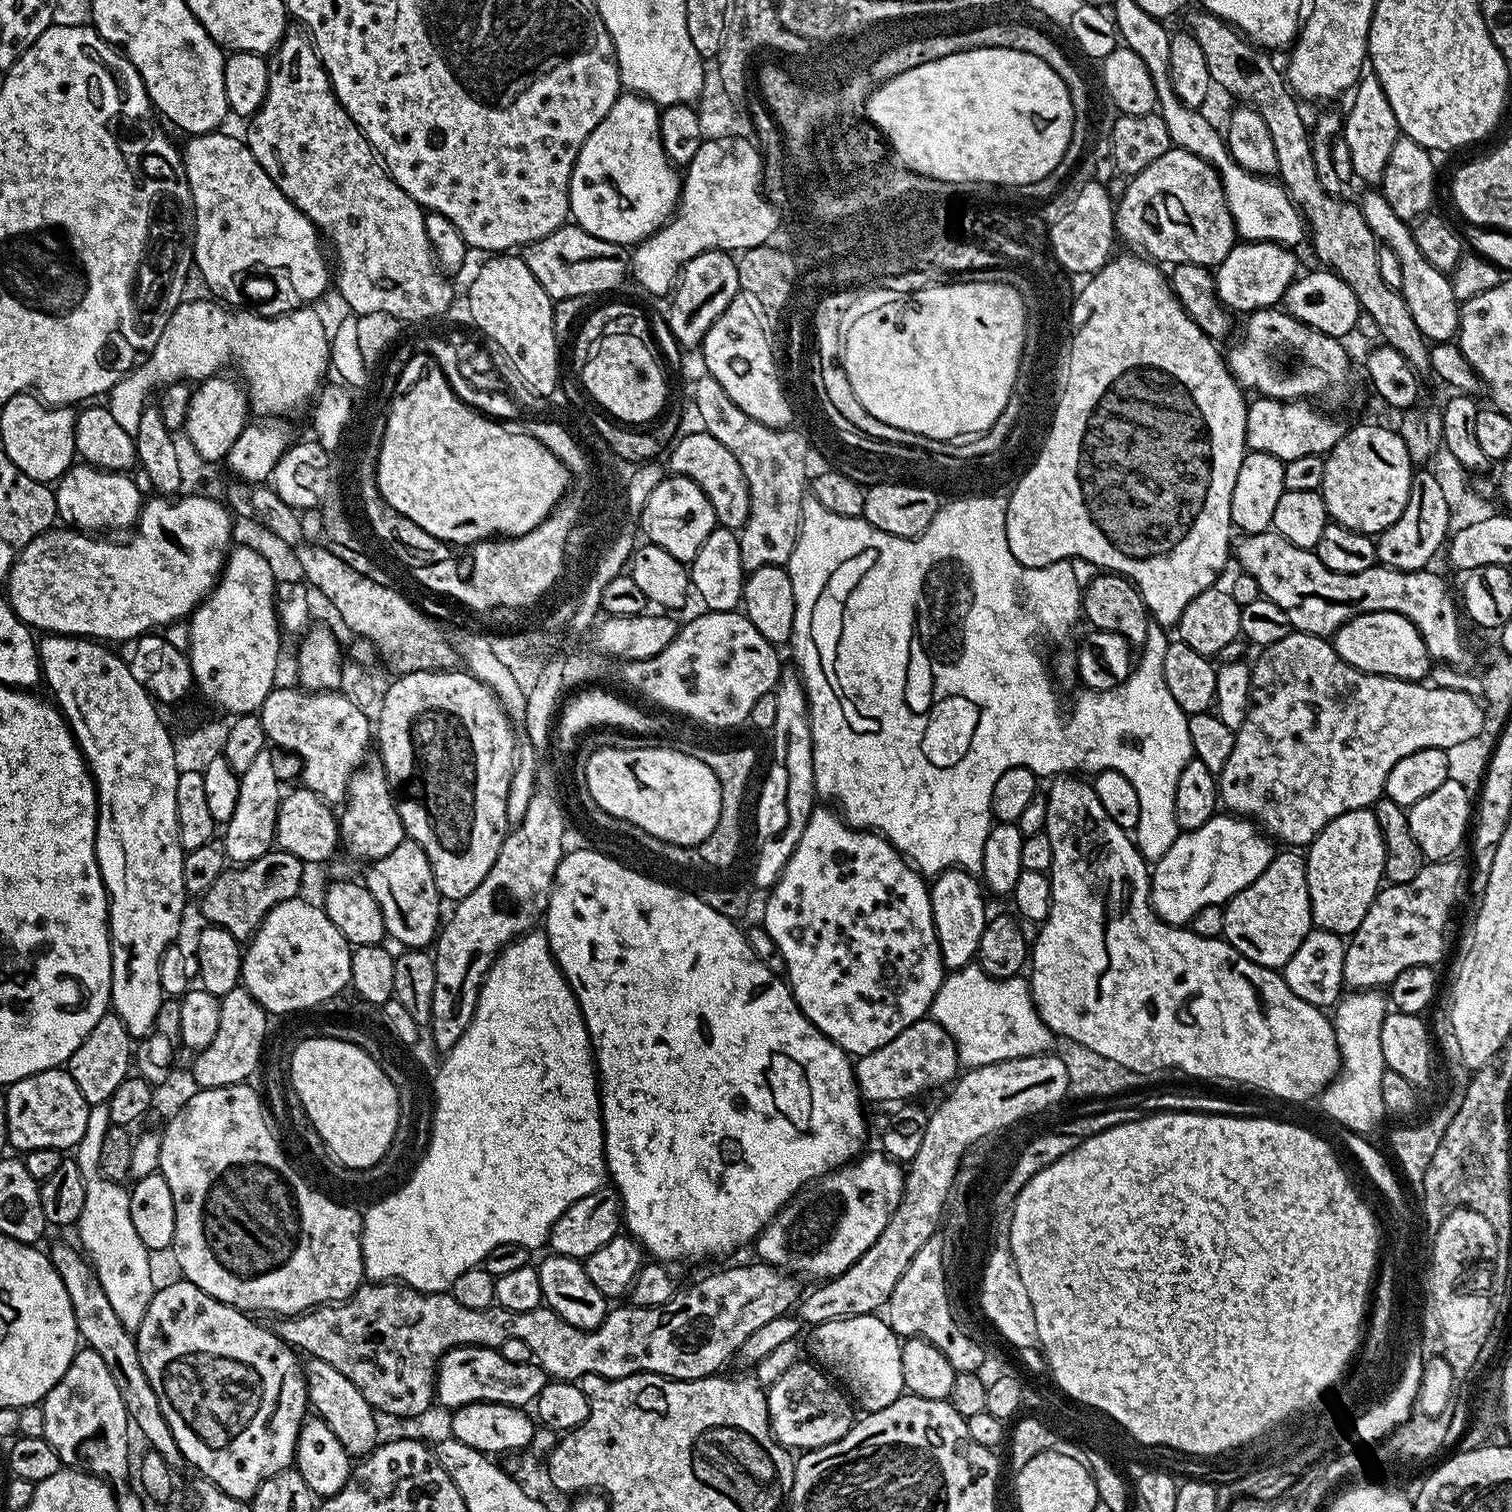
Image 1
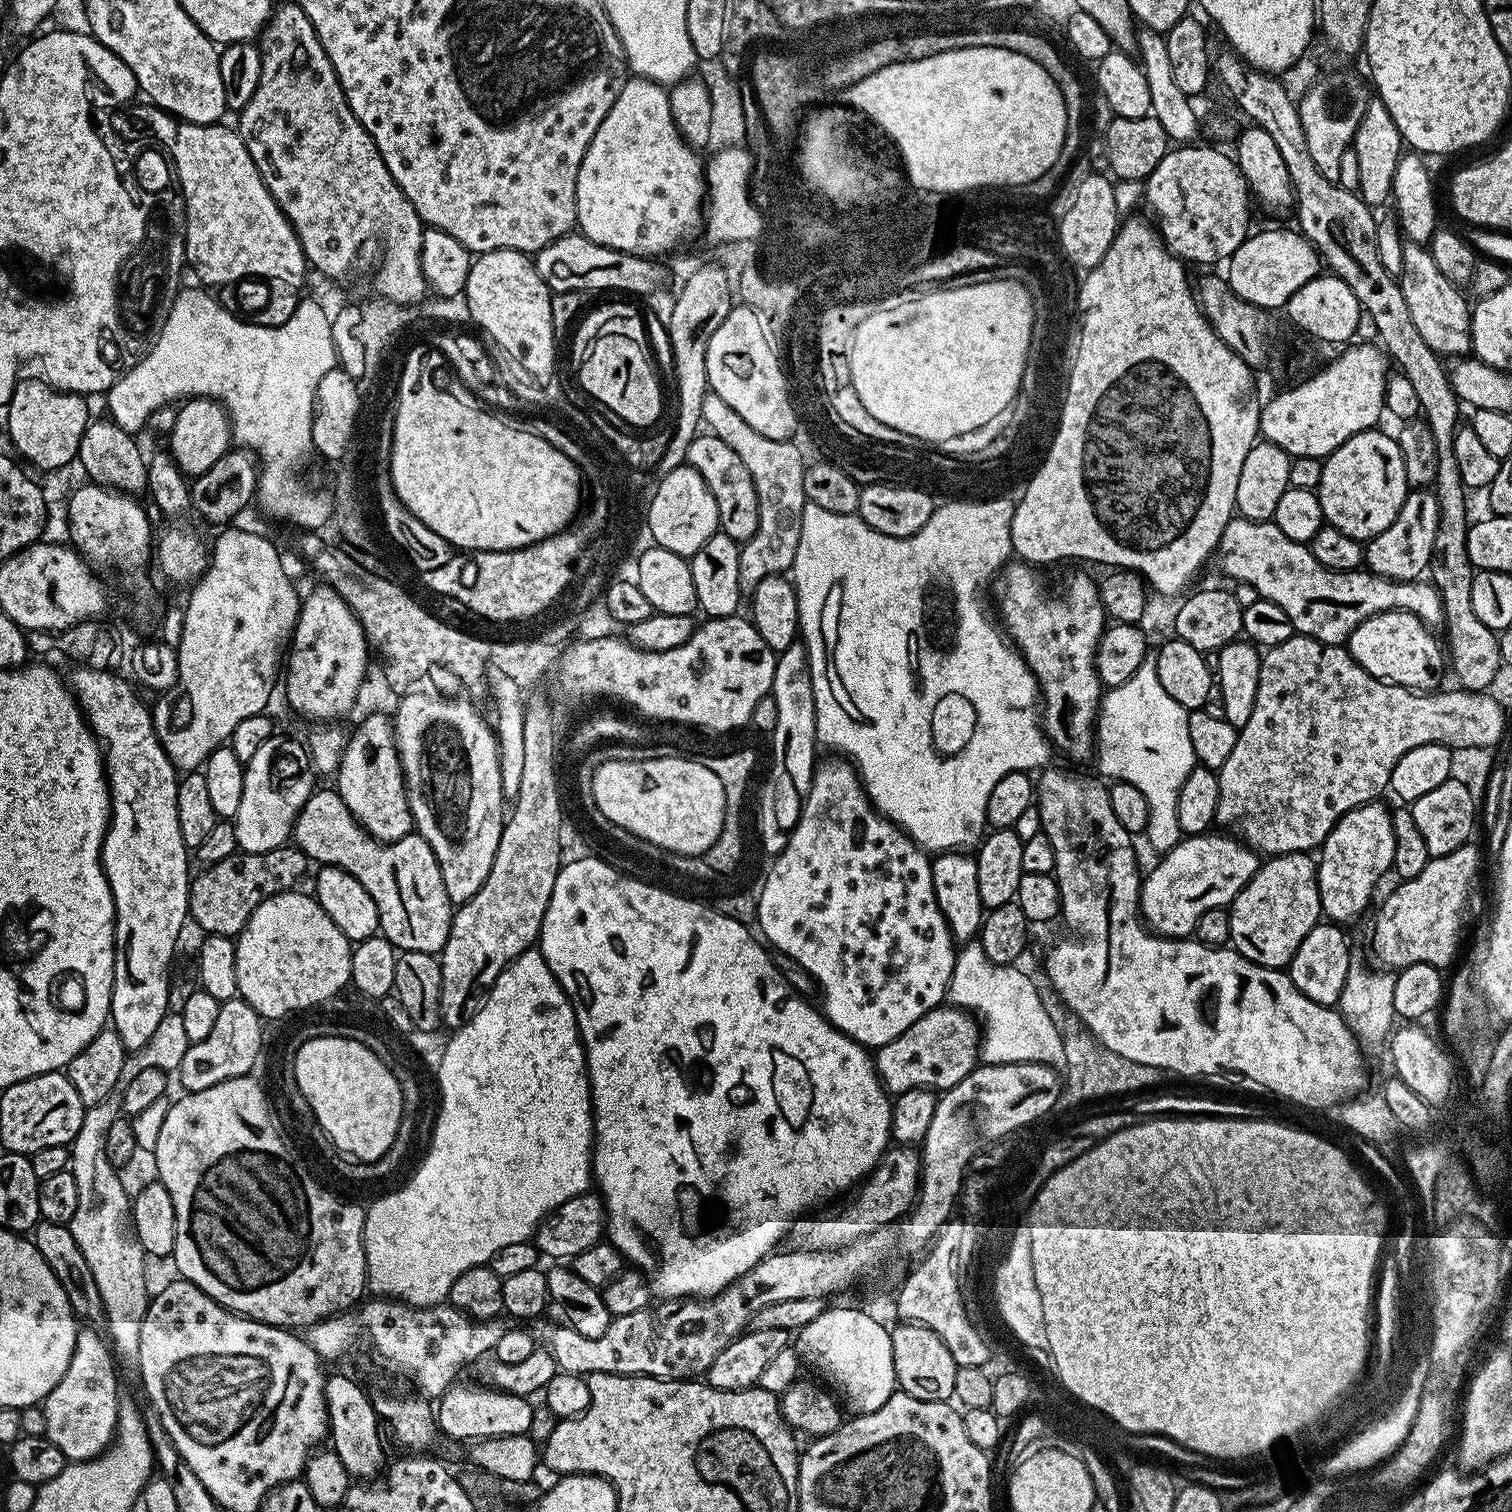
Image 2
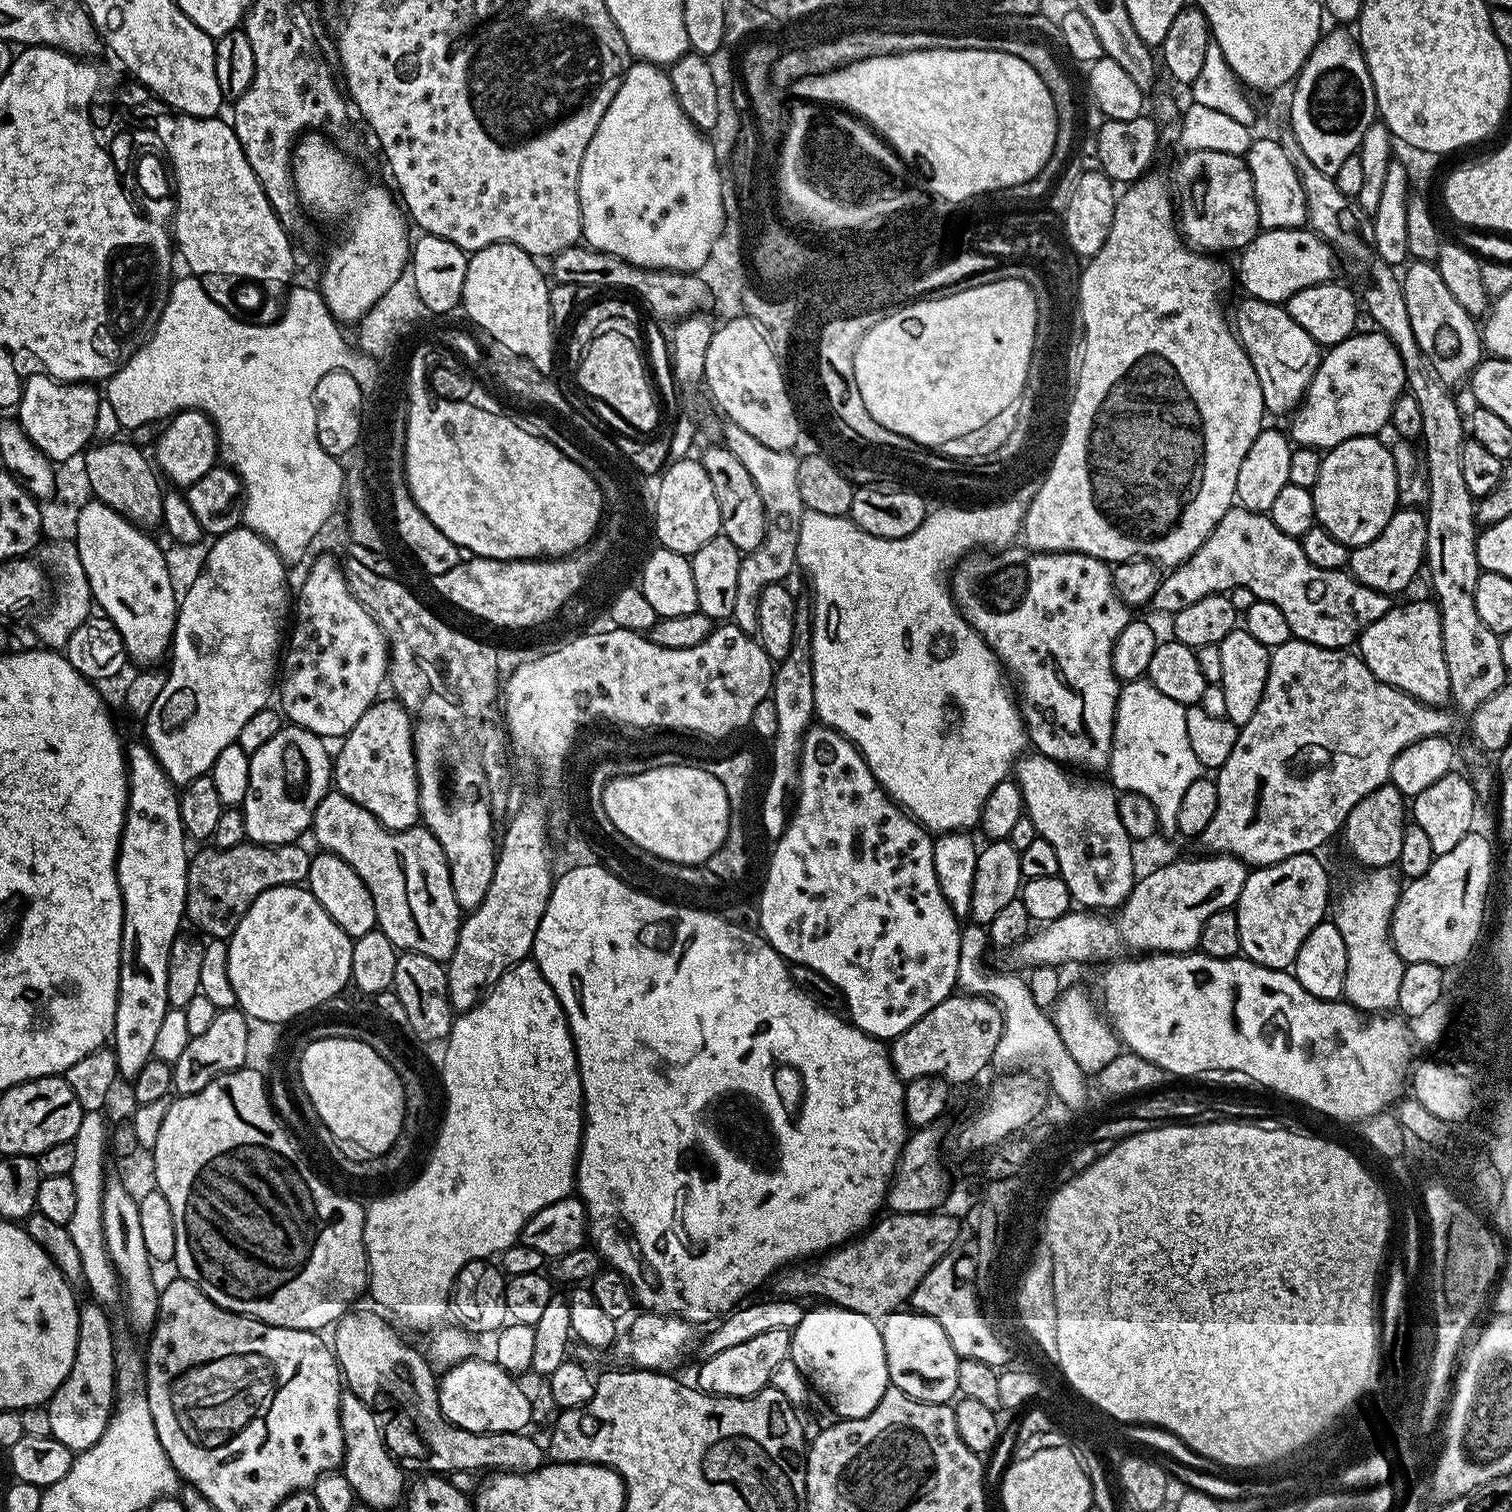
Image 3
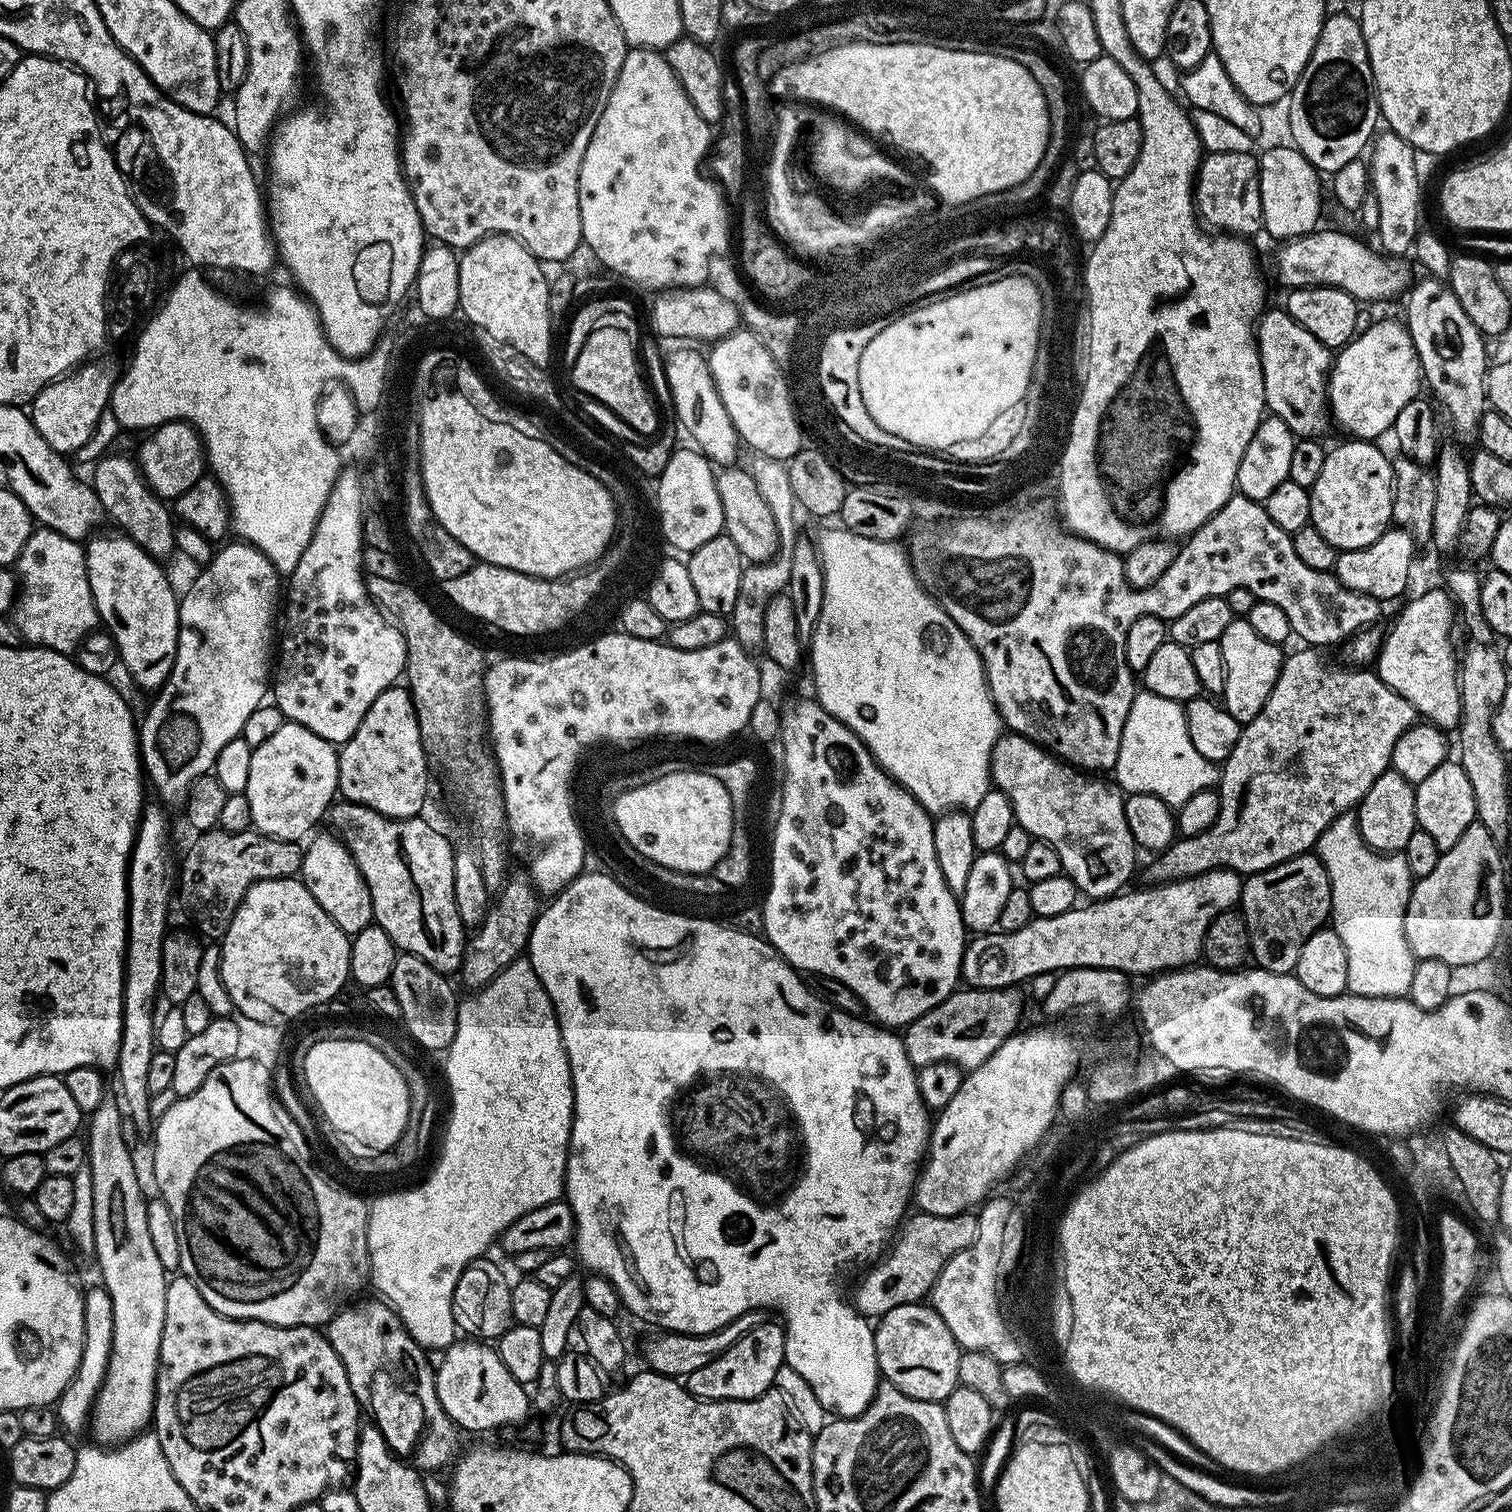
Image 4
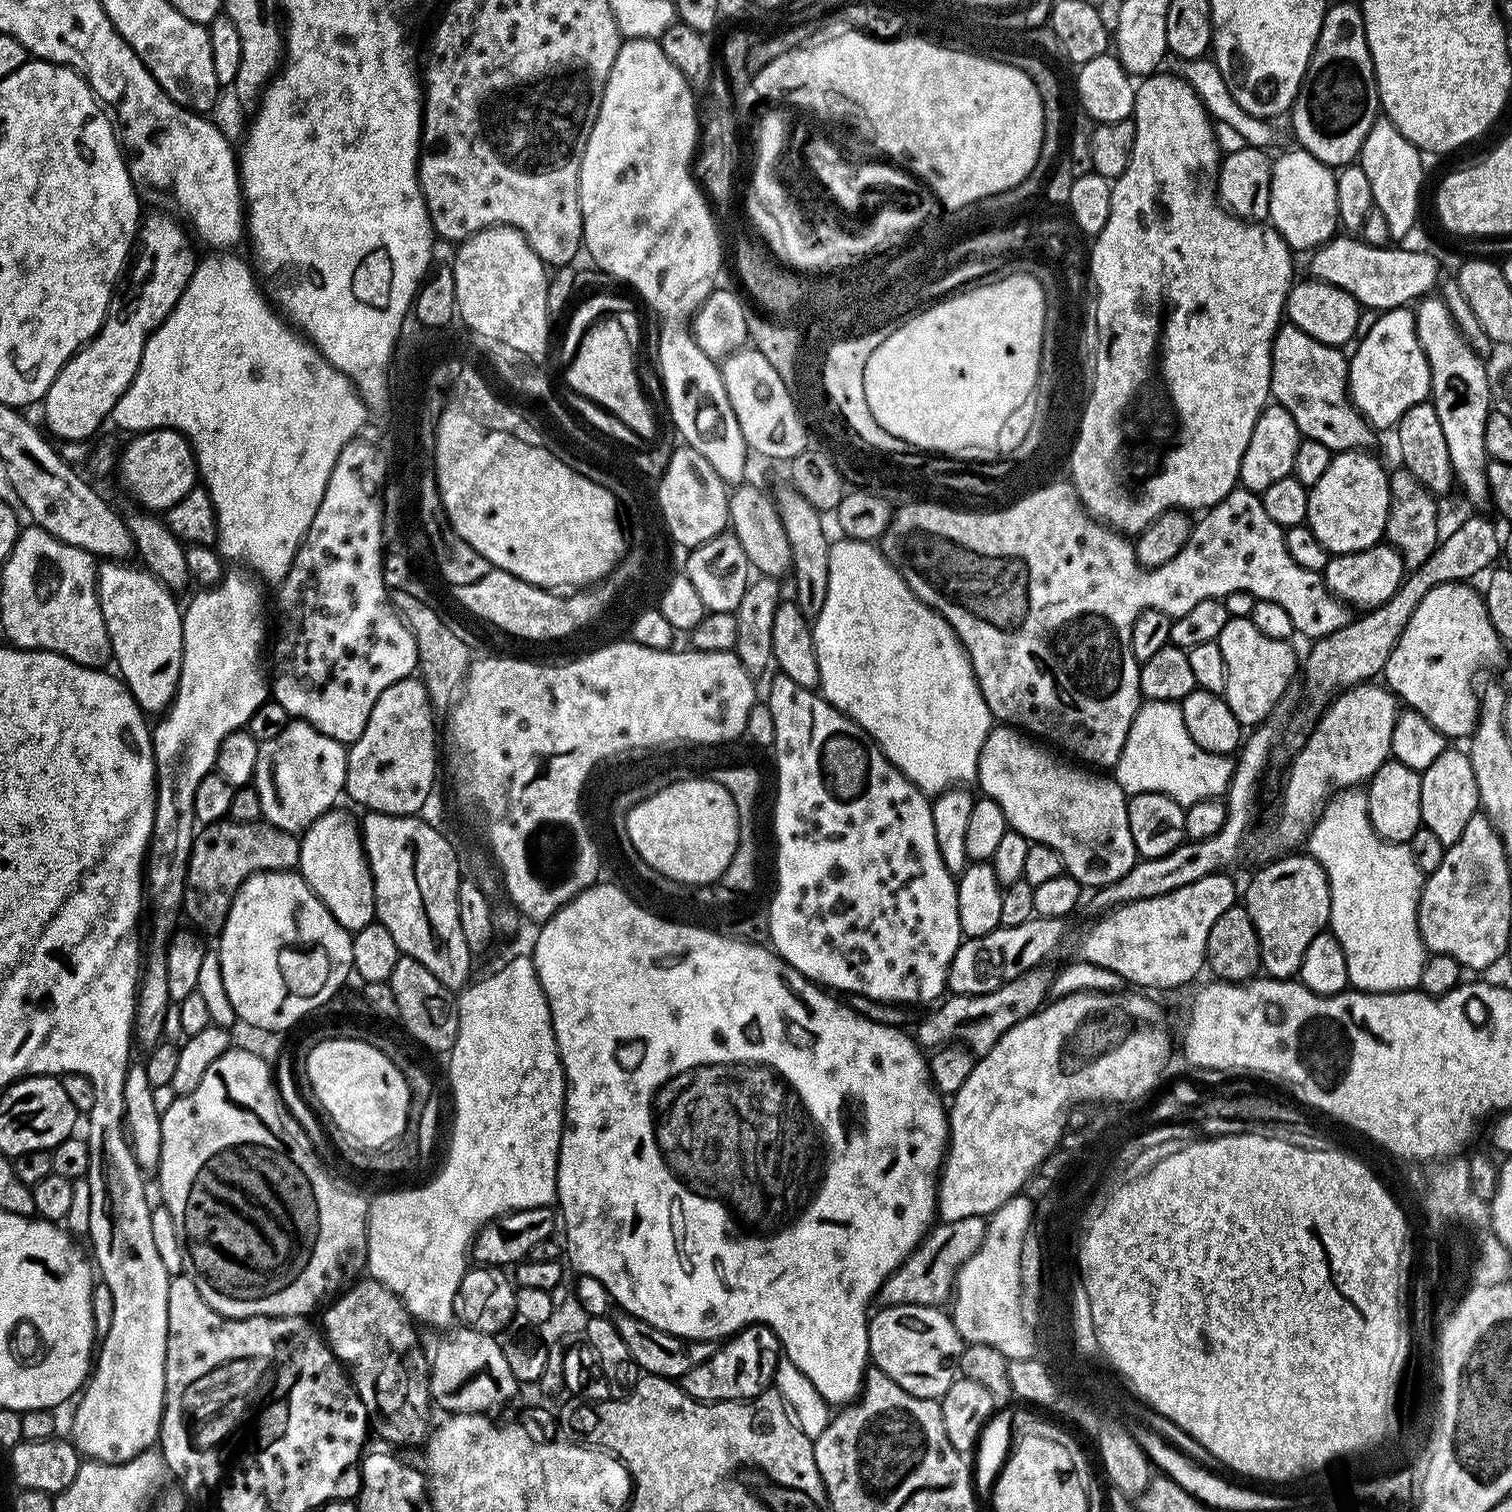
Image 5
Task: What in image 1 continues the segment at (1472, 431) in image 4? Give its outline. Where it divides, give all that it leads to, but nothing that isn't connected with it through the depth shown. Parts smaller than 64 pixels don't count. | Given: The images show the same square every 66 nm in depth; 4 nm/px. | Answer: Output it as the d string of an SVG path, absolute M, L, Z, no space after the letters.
M1368 190L1358 200L1362 214L1366 218L1366 226L1375 234L1377 241L1383 242L1398 258L1398 266L1402 270L1402 282L1399 293L1404 297L1406 306L1418 326L1418 330L1429 342L1448 342L1457 335L1460 326L1461 305L1454 298L1451 279L1429 262L1418 250L1418 242L1414 242L1410 224L1394 214L1393 207L1387 202L1380 190Z

